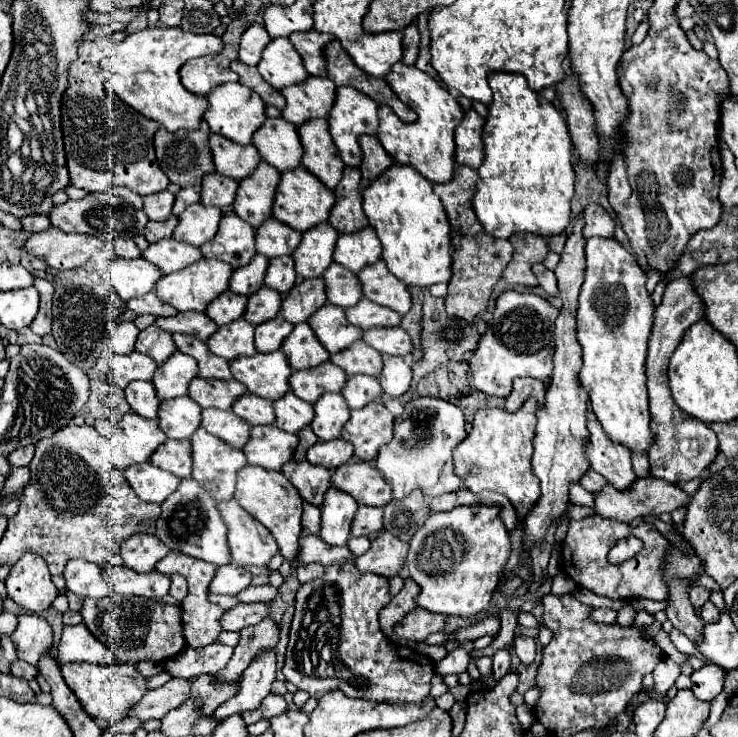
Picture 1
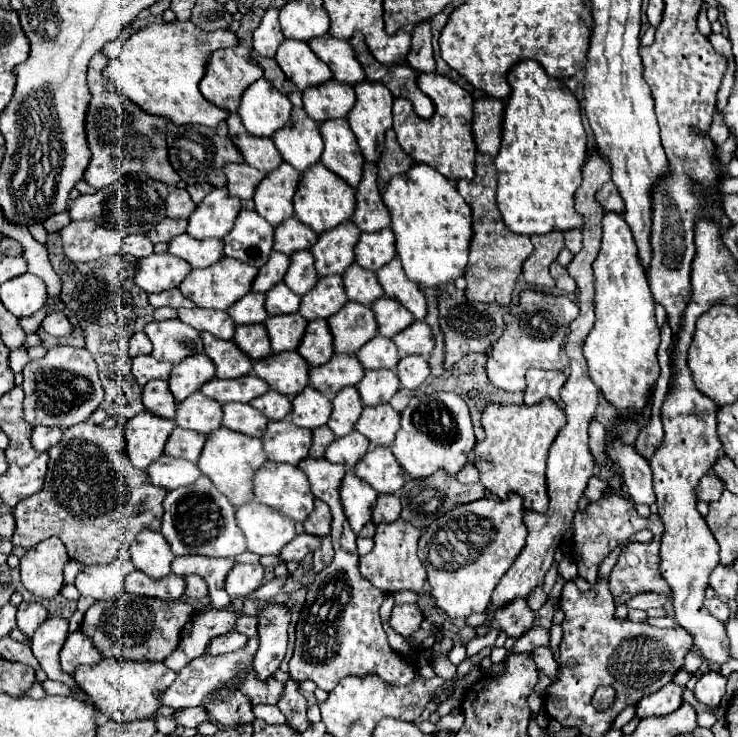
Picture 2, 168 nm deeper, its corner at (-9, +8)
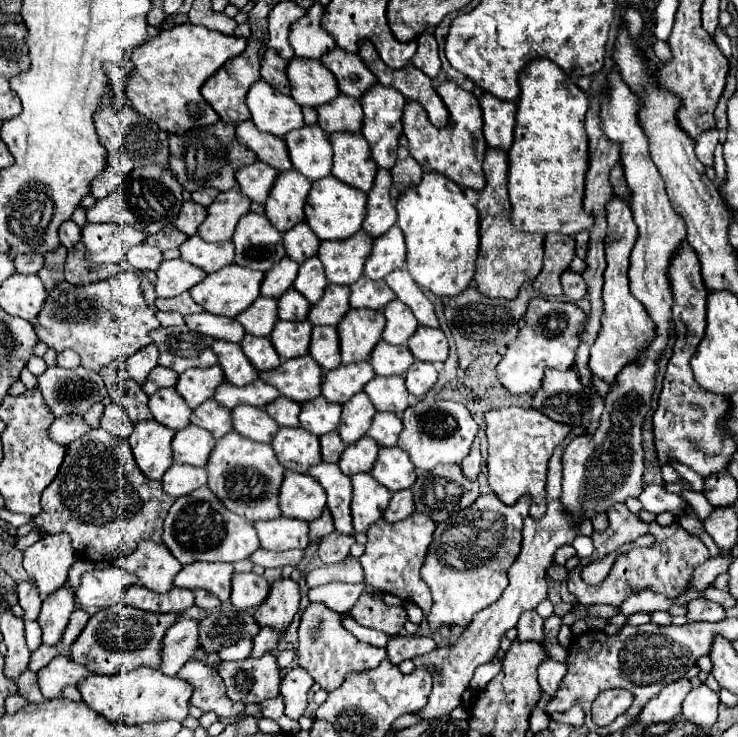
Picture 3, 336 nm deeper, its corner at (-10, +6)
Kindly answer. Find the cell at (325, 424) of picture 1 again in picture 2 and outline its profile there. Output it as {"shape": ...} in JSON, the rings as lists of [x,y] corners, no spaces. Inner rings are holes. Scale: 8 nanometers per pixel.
{"shape":[[[355,386],[343,388],[333,398],[333,412],[327,426],[333,430],[335,436],[347,436],[353,430],[355,422],[359,420],[361,410],[363,410],[363,404],[357,388]]]}

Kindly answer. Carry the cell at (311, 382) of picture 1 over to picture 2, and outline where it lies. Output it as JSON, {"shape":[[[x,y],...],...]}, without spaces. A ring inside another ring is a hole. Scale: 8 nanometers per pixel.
{"shape":[[[339,356],[333,358],[323,366],[313,366],[309,370],[309,382],[323,394],[335,396],[345,386],[355,386],[363,378],[363,368],[355,356]]]}

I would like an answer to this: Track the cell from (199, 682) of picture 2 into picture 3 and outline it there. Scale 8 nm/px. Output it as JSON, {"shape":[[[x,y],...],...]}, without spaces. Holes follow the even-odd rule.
{"shape":[[[262,628],[260,634],[256,634],[256,638],[254,638],[254,654],[252,656],[262,656],[266,652],[276,650],[282,638],[284,638],[284,634],[276,632],[272,628]]]}

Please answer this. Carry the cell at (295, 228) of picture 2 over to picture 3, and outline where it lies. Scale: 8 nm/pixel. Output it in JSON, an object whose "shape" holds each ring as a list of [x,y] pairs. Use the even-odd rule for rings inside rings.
{"shape":[[[300,222],[296,224],[292,230],[288,230],[284,234],[284,246],[286,246],[286,254],[302,264],[306,262],[308,258],[316,256],[318,254],[318,248],[320,248],[320,238],[316,238],[316,234],[306,226],[306,222]]]}

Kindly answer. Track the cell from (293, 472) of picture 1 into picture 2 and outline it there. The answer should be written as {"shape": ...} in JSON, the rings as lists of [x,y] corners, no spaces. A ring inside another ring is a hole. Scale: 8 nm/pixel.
{"shape":[[[311,456],[301,460],[299,468],[309,478],[311,492],[331,508],[331,540],[335,556],[333,562],[319,572],[307,588],[307,600],[297,622],[295,652],[289,660],[291,678],[297,682],[311,680],[327,692],[331,692],[347,676],[367,678],[369,674],[375,674],[393,686],[409,686],[415,678],[419,678],[419,666],[415,660],[395,652],[387,642],[387,634],[379,620],[379,606],[387,598],[387,592],[375,588],[359,574],[359,554],[355,546],[357,536],[351,532],[339,500],[339,486],[347,468],[343,464],[331,464],[325,458]]]}

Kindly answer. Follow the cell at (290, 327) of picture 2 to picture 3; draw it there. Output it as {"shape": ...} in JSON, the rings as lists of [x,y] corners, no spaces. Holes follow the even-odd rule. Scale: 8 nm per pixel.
{"shape":[[[280,320],[270,334],[270,340],[276,352],[280,354],[280,358],[288,360],[288,358],[298,358],[308,354],[310,332],[312,332],[312,324],[308,320],[304,322]]]}

